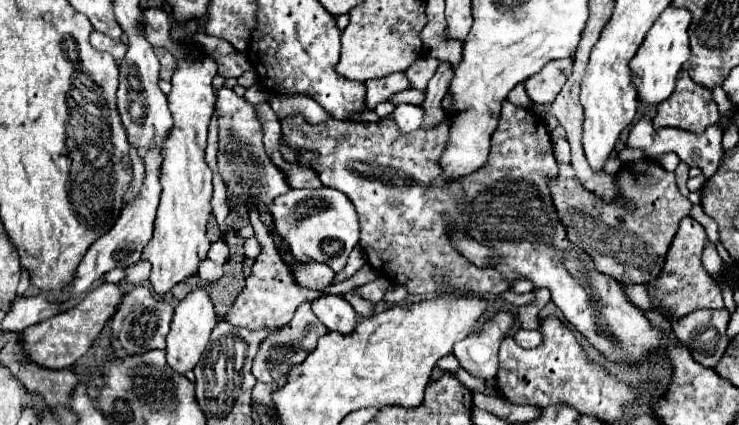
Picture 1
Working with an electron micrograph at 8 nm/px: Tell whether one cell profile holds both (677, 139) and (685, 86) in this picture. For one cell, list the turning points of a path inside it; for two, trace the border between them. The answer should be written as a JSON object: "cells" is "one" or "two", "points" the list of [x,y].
{"cells":"two","points":[[652,120],[653,126],[658,129],[678,128],[681,130],[688,130],[689,132],[694,133],[704,132],[709,126],[719,123]]}

